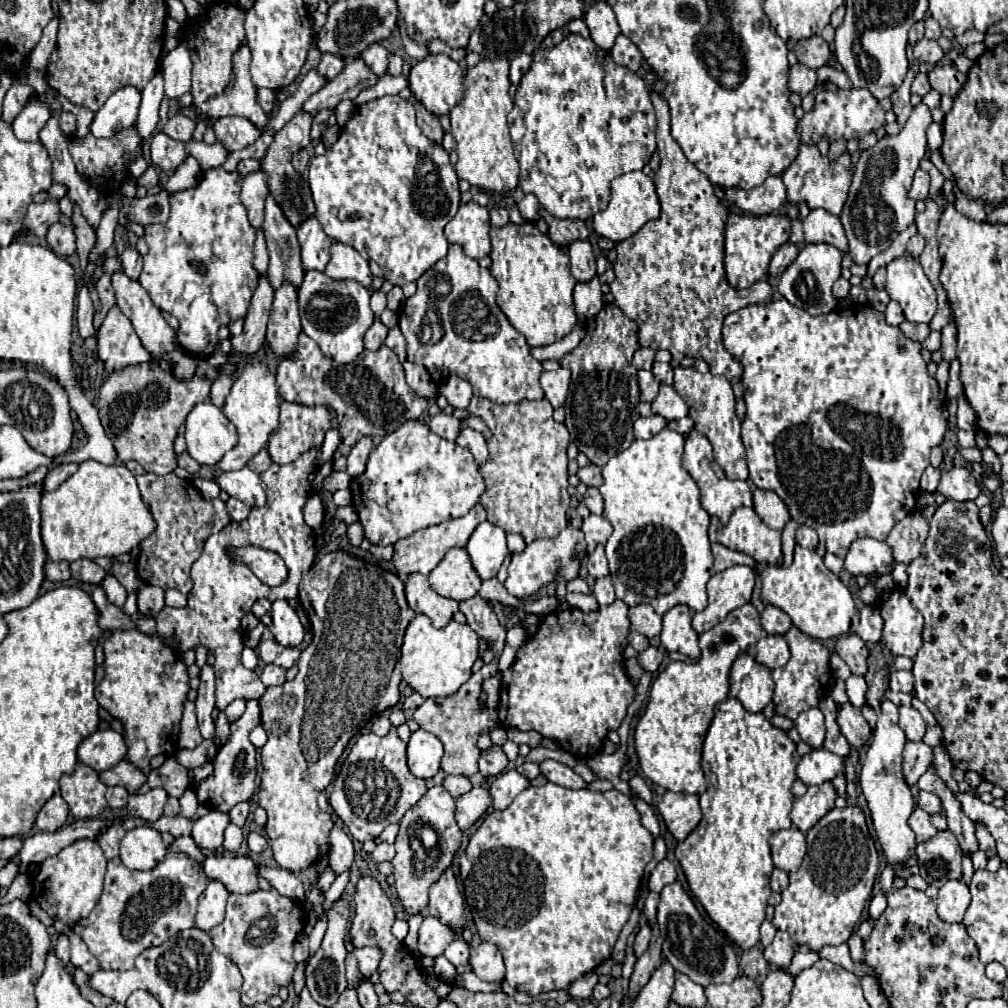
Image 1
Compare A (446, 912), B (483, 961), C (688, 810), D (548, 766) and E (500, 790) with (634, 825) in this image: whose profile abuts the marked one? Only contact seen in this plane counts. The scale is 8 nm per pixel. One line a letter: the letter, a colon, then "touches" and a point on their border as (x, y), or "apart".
A: touches (465, 904)
B: touches (500, 952)
C: apart
D: touches (565, 786)
E: touches (512, 801)

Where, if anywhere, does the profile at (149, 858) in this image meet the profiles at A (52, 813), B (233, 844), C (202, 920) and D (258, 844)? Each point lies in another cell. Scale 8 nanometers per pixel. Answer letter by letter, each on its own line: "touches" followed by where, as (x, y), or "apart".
A: apart
B: apart
C: apart
D: apart

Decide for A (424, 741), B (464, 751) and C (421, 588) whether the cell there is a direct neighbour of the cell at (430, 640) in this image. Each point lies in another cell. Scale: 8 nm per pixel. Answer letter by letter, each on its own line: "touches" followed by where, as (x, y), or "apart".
A: apart
B: touches (452, 693)
C: touches (432, 621)

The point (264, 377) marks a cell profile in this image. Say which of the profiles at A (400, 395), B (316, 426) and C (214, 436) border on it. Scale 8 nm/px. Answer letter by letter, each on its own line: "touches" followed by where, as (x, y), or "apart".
A: touches (277, 388)
B: touches (278, 424)
C: touches (236, 432)

